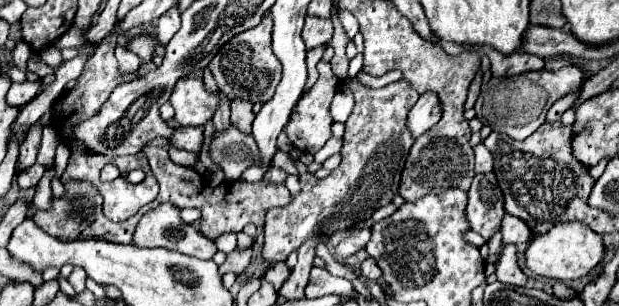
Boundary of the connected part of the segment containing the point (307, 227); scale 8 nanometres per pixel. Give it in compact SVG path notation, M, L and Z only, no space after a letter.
M347 78L345 82L355 98L355 108L347 120L345 144L341 150L343 160L339 168L323 180L315 176L311 176L311 180L301 180L299 194L291 196L287 206L267 212L265 244L261 250L261 258L267 266L285 262L305 240L321 232L333 236L335 232L347 232L357 222L369 220L375 208L391 204L391 198L397 194L401 170L415 142L407 130L407 114L419 94L407 80L393 82L379 90L363 86L357 78Z

